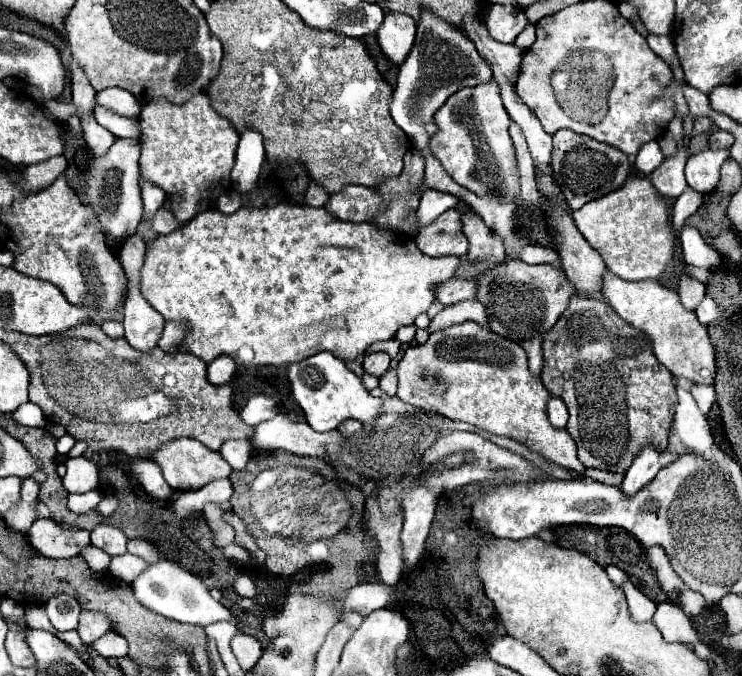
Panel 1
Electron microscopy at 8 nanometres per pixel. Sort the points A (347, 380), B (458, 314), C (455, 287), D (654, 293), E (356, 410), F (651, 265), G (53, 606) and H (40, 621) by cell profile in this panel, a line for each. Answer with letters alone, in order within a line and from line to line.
A E
B
C
D
F
G
H

